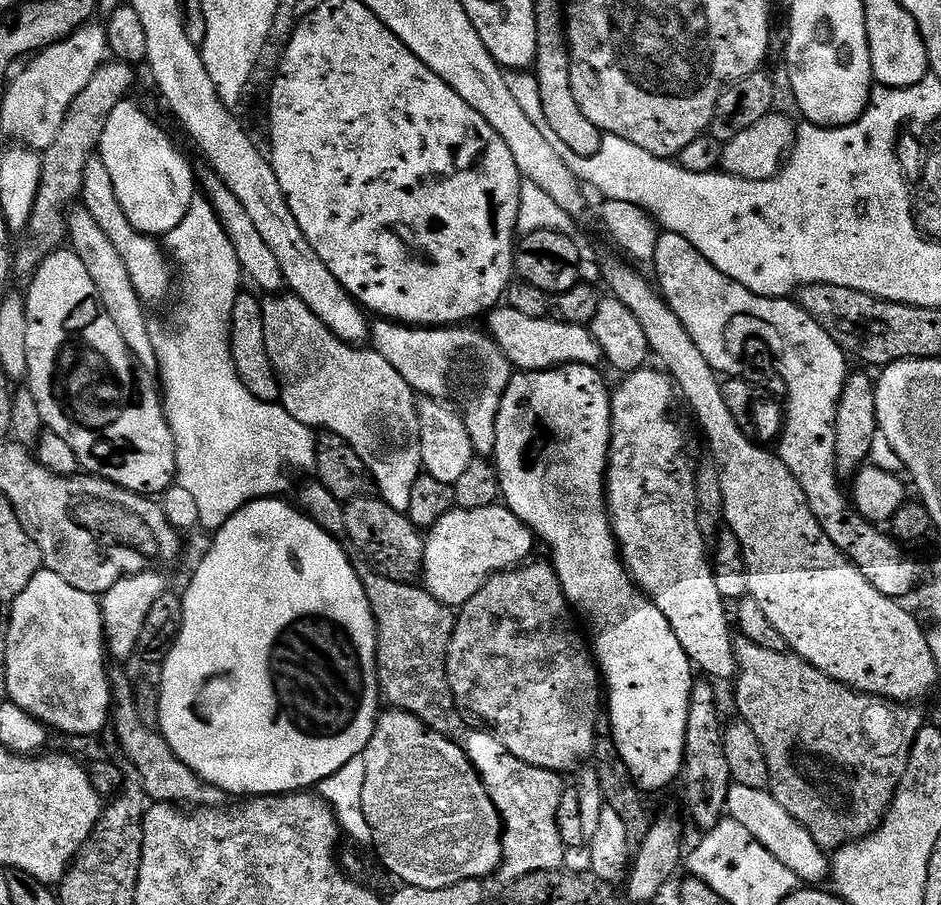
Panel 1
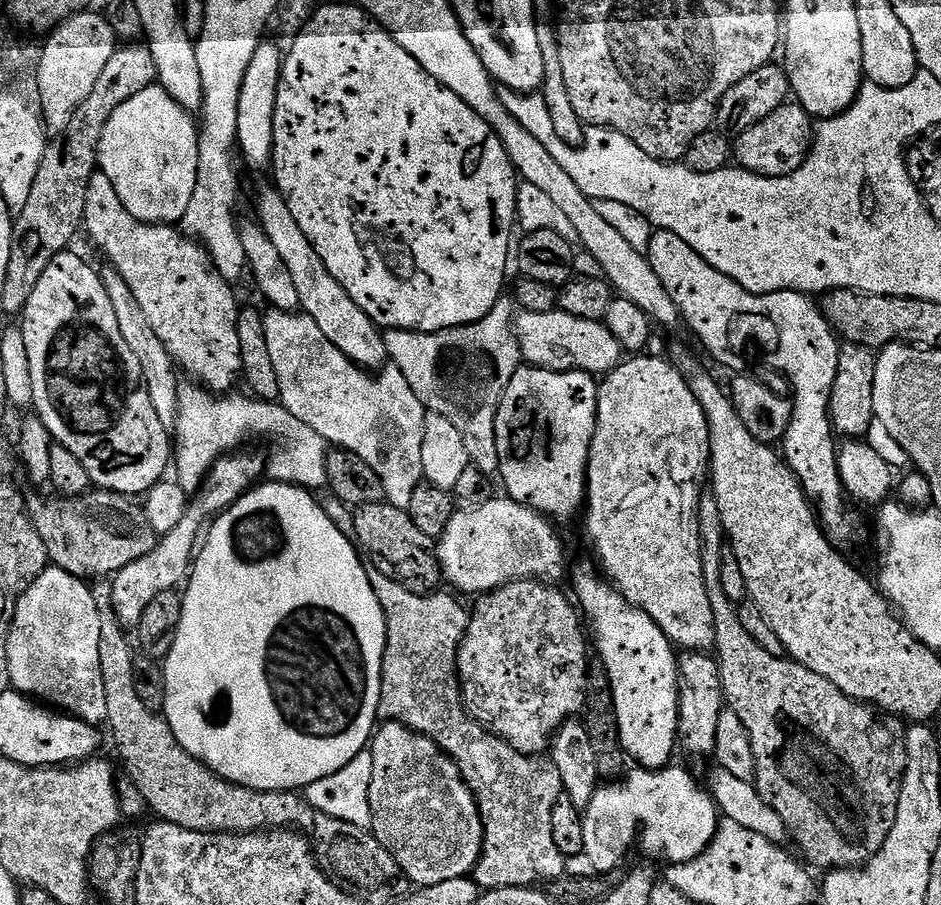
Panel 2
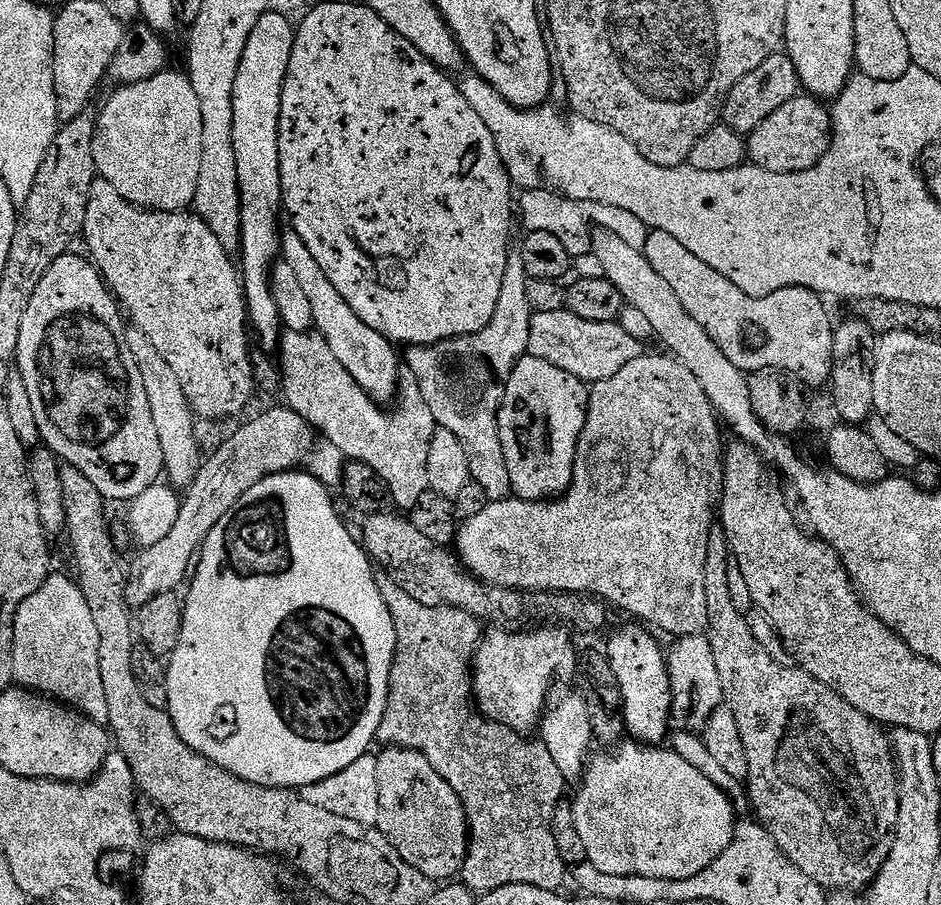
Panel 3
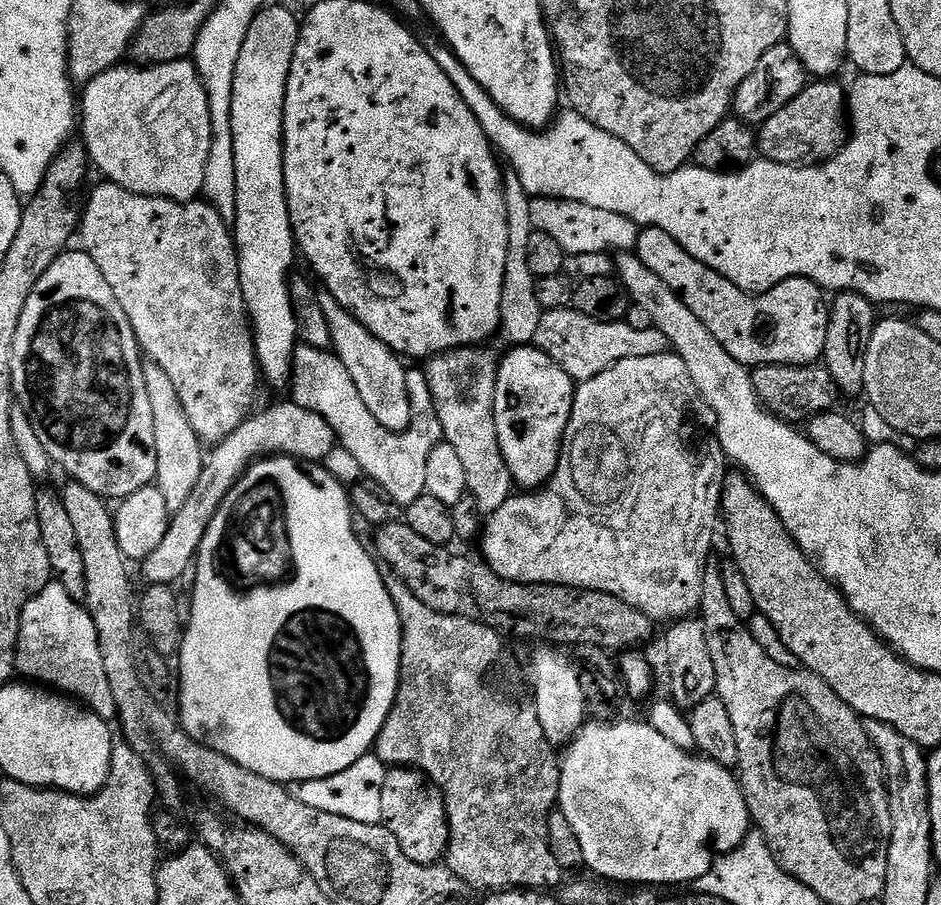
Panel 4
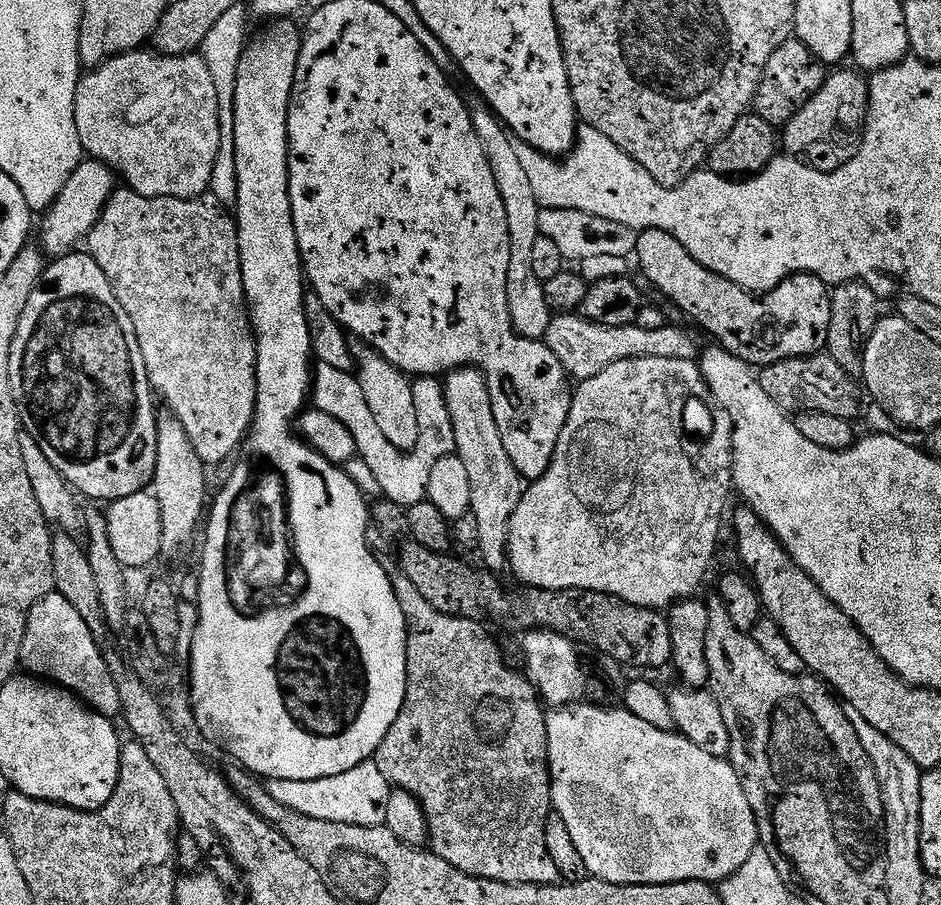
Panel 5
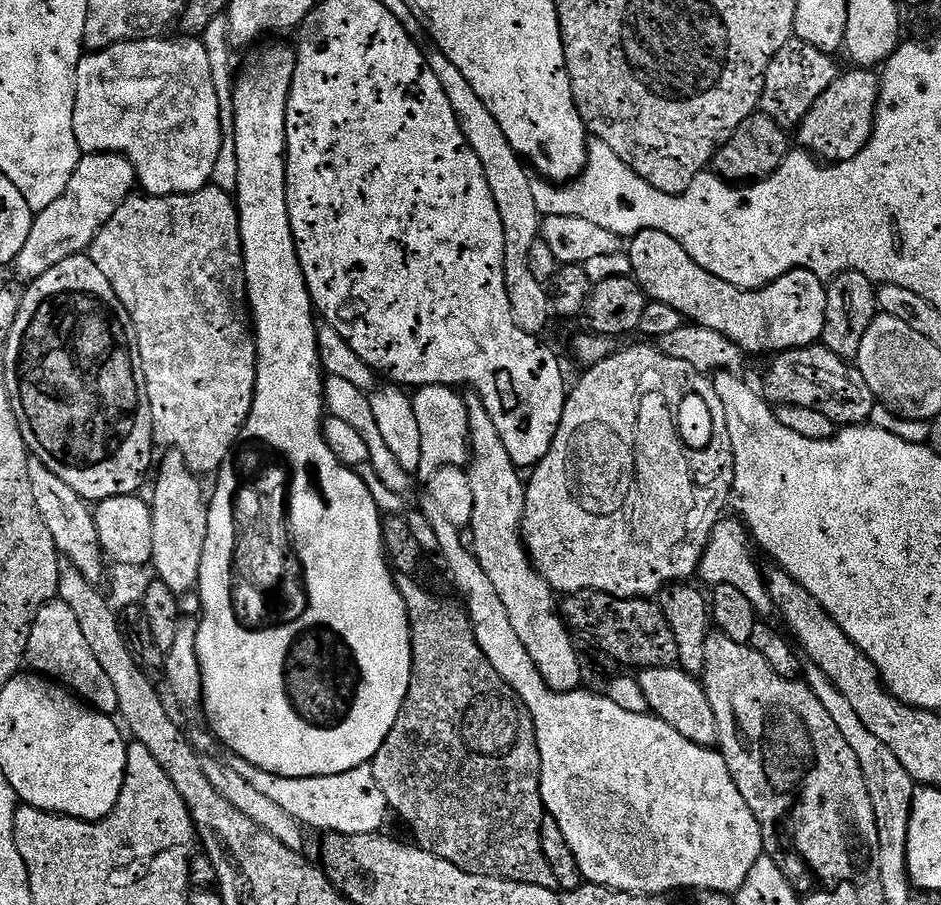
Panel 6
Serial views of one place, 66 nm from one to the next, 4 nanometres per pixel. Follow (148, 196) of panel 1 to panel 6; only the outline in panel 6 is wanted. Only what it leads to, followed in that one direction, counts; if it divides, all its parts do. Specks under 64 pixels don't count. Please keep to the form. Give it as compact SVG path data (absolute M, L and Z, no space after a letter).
M145 38L143 40L123 40L121 44L112 44L108 48L89 51L81 56L78 62L78 74L76 75L76 101L74 102L74 138L78 138L78 146L81 150L93 152L117 152L131 162L136 171L136 179L139 187L149 196L185 196L191 192L197 192L212 184L214 174L214 162L218 162L218 150L222 150L222 126L218 118L218 94L214 90L214 74L210 74L210 54L206 54L206 46L200 38L180 38L184 40L160 40L164 38Z

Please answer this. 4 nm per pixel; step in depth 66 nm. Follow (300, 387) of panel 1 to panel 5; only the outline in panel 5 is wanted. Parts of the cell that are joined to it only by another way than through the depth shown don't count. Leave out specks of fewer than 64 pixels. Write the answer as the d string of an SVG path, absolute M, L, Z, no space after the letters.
M322 363L315 365L312 373L312 387L310 389L311 403L318 410L338 418L346 430L354 436L356 455L361 456L370 466L374 478L378 478L381 493L394 503L410 509L418 502L426 499L430 470L434 470L434 462L441 456L453 455L456 443L454 442L454 426L450 418L450 410L444 401L444 390L441 381L436 378L420 378L414 384L416 390L416 405L420 415L420 433L418 442L411 452L400 452L378 430L374 422L374 414L370 414L370 406L366 406L366 394L362 394L360 381L352 372L334 370L334 366Z

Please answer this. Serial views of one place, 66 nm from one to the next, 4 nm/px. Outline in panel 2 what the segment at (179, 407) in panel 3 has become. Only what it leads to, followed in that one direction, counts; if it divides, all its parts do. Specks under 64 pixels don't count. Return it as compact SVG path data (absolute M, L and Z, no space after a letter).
M111 266L105 269L102 272L102 279L106 295L110 298L110 306L114 308L114 315L118 317L118 330L122 330L122 339L126 342L126 346L130 346L134 358L138 358L138 366L142 366L146 394L150 394L150 402L154 406L154 411L158 413L162 426L169 430L175 429L178 418L178 394L181 389L178 383L176 384L175 365L166 346L162 346L162 338L158 338L158 334L154 334L153 328L150 327L150 321L146 319L142 306L138 306L134 294L130 294L130 286L126 286L122 274L118 274Z

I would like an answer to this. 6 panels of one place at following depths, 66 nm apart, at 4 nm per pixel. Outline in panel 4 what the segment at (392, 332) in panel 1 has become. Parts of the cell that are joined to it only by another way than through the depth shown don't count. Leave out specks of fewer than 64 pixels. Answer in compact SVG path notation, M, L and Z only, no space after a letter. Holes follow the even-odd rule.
M511 170L504 172L504 197L508 219L508 257L500 307L502 332L508 335L509 345L528 346L535 341L538 334L538 322L544 317L545 311L538 302L536 289L538 277L532 273L526 262L526 246L530 246L530 238L533 234L530 218L531 199L524 191L522 182L518 182L518 174L514 174ZM473 346L441 352L427 361L428 369L424 376L428 379L428 392L436 407L434 419L440 424L443 439L454 446L454 450L458 450L458 458L462 458L470 496L476 500L481 513L491 514L512 499L514 485L506 466L506 458L500 449L494 418L496 383L500 369L498 356L486 349L484 346Z

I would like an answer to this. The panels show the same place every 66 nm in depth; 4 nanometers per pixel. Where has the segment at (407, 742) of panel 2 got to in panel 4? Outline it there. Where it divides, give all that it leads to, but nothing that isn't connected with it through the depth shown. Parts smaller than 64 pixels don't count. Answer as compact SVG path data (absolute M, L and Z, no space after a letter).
M388 768L382 786L382 823L398 838L402 854L419 864L438 864L448 851L448 815L440 789L415 768Z

